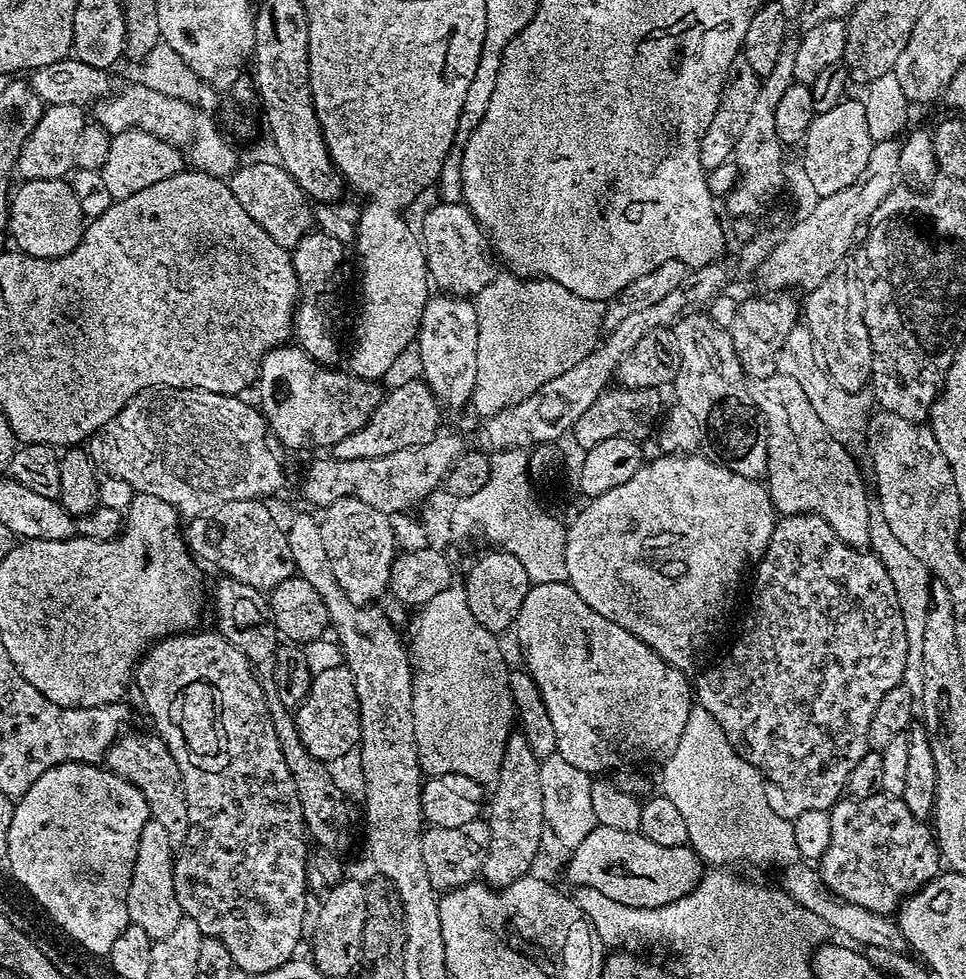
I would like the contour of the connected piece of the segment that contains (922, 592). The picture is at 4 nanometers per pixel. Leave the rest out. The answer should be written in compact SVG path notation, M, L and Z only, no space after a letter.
M872 510L868 513L870 522L870 538L868 539L871 551L880 557L880 561L886 566L890 574L890 582L894 582L894 594L898 594L898 606L902 610L902 622L906 626L906 642L908 643L908 657L906 658L906 670L904 671L903 684L910 690L913 701L919 702L924 691L922 690L922 634L926 634L926 614L928 607L932 605L932 582L928 567L894 535L890 530L890 522L886 522L884 513Z

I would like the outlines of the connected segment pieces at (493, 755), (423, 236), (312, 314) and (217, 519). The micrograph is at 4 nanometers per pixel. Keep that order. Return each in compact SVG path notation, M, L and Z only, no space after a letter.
M449 586L442 590L442 594L434 594L430 602L426 602L420 609L420 625L416 628L416 641L410 644L410 656L414 661L414 675L412 677L412 709L414 710L414 734L416 748L420 752L420 770L425 777L445 776L446 774L462 774L472 778L474 782L483 786L495 785L498 770L502 766L502 754L508 741L508 735L514 730L514 707L512 705L511 690L508 685L509 666L504 665L504 652L500 649L497 633L491 632L479 624L467 605L467 594L463 587Z
M433 203L429 207L428 213L422 217L421 224L424 225L418 228L431 283L435 287L437 284L441 293L454 297L475 298L498 275L488 235L472 217L472 211L463 203L439 203Z
M313 230L291 251L300 297L293 312L293 337L309 357L323 366L337 365L340 324L344 316L344 252L346 246L332 235Z
M263 499L226 502L207 516L193 516L186 524L188 550L197 561L213 564L218 573L255 590L271 590L296 572L288 534L276 525Z

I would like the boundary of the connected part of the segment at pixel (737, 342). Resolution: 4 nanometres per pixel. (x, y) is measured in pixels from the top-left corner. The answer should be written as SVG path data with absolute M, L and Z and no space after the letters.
M787 291L775 294L760 294L749 300L741 299L737 306L734 322L728 328L730 338L734 342L734 350L738 354L738 362L744 368L745 377L752 380L765 380L777 375L780 362L780 351L786 346L786 338L790 338L790 330L798 327L802 316L802 308L796 304L795 295Z

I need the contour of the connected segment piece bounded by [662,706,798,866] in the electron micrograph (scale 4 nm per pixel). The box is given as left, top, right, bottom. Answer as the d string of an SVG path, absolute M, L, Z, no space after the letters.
M693 707L690 718L686 718L686 730L682 730L682 738L678 738L678 746L671 757L663 761L662 768L665 768L662 794L670 798L674 807L682 813L688 844L705 865L728 866L732 856L761 856L764 860L773 860L779 866L790 865L797 859L794 826L792 821L770 810L770 802L766 802L764 775L734 751L722 726L718 726L716 719L705 708Z

